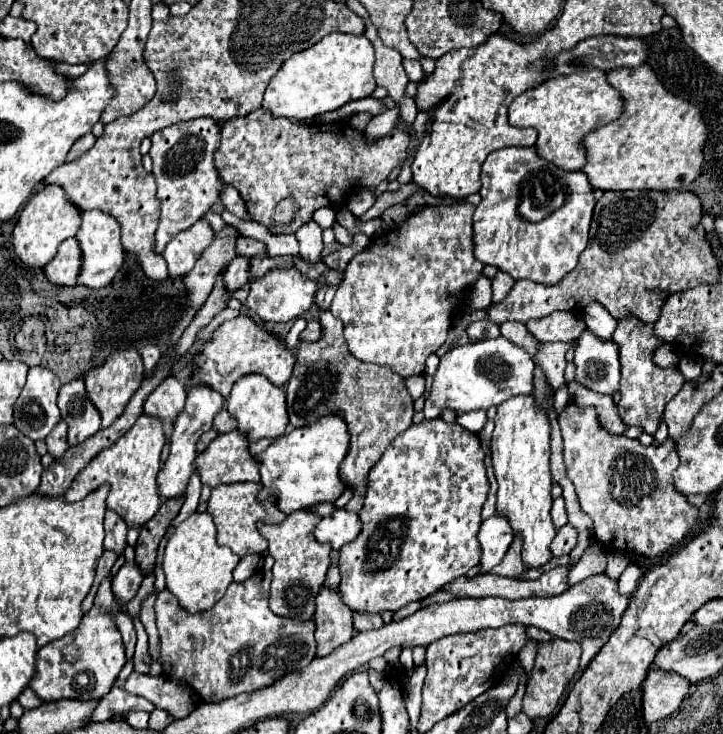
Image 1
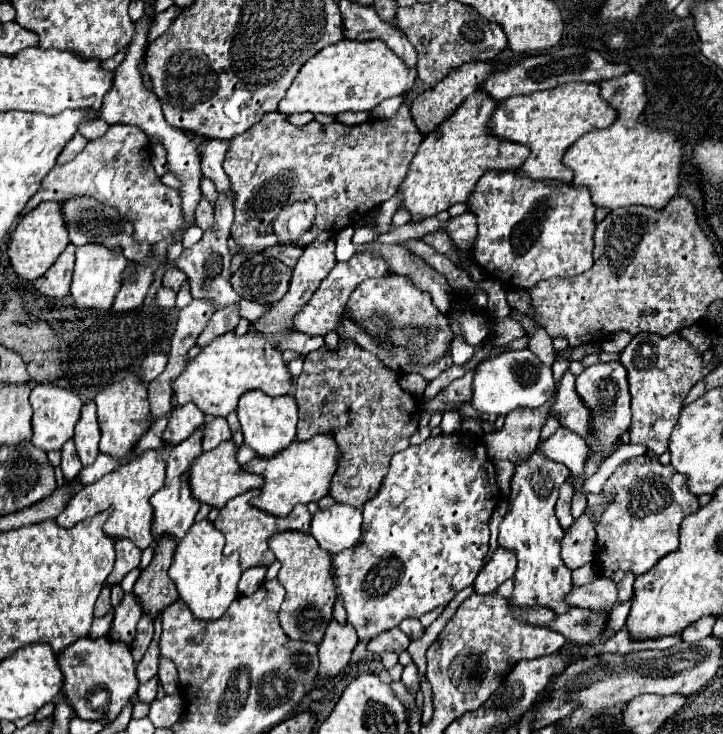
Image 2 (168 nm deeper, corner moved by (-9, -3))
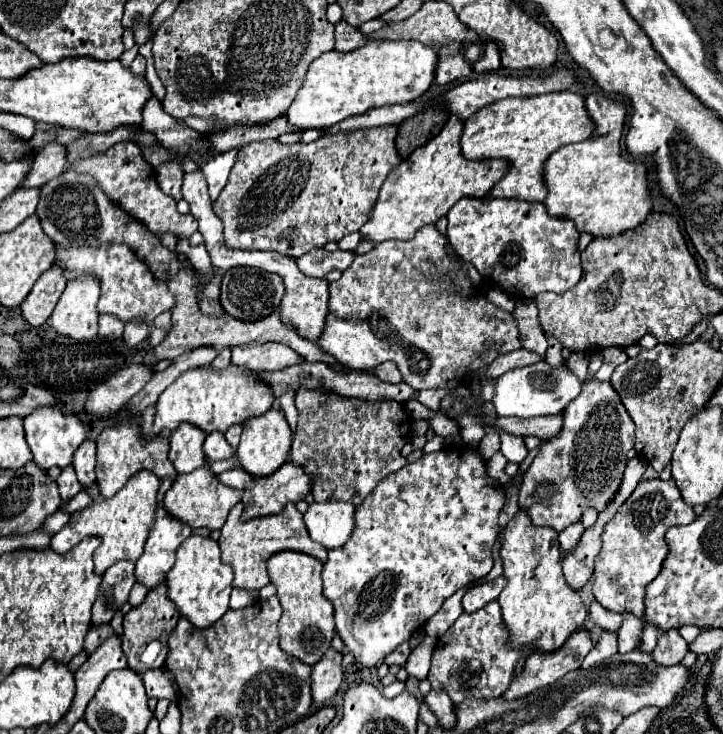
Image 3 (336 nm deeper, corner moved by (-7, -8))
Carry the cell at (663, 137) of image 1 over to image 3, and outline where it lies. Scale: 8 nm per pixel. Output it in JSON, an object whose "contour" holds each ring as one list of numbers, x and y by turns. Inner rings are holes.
{"contour":[[588,95,585,99,588,115,596,123,592,139,564,145,550,155,544,167,548,197,544,205,550,215,568,217,576,223,578,231,598,235,616,235,644,223,652,211,652,197,648,189,648,167,640,161,624,159,621,151,622,130,626,122,626,105,622,101],[606,133,616,135,606,135]]}

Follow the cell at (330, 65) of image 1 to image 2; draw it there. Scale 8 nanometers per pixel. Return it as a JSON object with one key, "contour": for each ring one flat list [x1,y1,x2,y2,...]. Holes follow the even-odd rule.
{"contour":[[336,42,320,50,314,58,310,58,298,78,292,82,286,98,280,102,282,114,330,114,336,116,340,112,370,112,382,100,392,96,402,96,408,92,418,74,416,68,406,66,406,62,396,56,384,42]]}

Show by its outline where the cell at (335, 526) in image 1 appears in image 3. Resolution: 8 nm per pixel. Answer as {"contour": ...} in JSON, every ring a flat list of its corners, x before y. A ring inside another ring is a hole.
{"contour":[[344,501,312,503,304,513,310,537,328,551,342,547,354,531,354,505]]}

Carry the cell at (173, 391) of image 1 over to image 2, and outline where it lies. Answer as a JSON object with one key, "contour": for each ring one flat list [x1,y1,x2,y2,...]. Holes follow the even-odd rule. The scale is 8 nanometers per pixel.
{"contour":[[180,406,178,410,170,412,170,422,164,432,164,442,170,446,176,446,190,438,202,424,206,422,206,416,196,406]]}

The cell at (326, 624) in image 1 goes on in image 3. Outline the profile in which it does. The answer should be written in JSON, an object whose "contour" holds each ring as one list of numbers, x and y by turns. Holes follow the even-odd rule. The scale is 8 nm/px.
{"contour":[[330,647,324,657,312,667,312,697,316,703,332,699,342,683,344,653]]}

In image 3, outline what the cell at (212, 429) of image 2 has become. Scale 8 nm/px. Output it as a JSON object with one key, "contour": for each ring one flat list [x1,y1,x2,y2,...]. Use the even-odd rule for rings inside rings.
{"contour":[[212,431,206,441,204,441,204,455,210,461,220,461,220,459,228,459,234,455,234,449,228,445,224,433,220,431]]}

